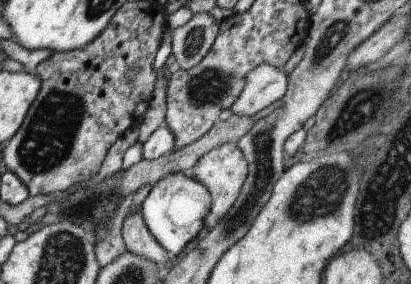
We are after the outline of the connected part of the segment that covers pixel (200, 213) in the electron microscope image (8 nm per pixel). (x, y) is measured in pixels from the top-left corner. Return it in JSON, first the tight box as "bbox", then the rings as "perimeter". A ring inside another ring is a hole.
{"bbox":[141,172,211,259],"perimeter":[[[170,172],[159,178],[141,203],[142,218],[149,233],[167,251],[171,259],[185,250],[185,245],[204,227],[211,205],[211,196],[205,186],[192,180],[190,172]]]}

